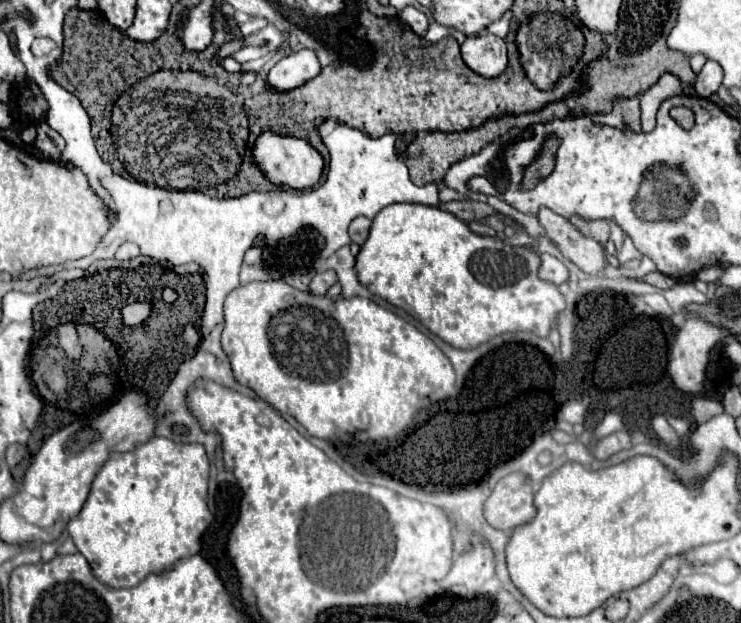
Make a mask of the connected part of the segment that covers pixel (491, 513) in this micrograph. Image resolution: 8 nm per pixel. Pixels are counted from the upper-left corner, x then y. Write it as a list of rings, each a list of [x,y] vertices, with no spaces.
[[[509,474],[497,482],[485,502],[485,518],[497,530],[513,530],[535,516],[533,484],[525,474]]]

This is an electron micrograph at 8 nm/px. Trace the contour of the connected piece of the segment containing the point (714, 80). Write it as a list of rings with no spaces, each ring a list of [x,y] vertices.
[[[705,62],[703,70],[697,74],[697,82],[695,82],[695,92],[701,96],[701,98],[707,98],[711,94],[715,94],[721,86],[721,80],[723,80],[723,72],[721,72],[721,66],[717,62]]]

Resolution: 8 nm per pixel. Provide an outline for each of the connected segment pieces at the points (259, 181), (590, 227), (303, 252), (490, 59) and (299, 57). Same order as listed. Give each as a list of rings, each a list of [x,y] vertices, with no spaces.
[[[245,156],[241,172],[233,180],[221,184],[219,188],[211,188],[209,194],[213,198],[231,198],[231,196],[243,196],[243,194],[247,194],[251,190],[265,192],[265,190],[277,190],[277,188],[281,188],[281,186],[277,186],[271,180],[267,180],[265,174],[251,160],[251,156]]]
[[[571,216],[571,222],[579,228],[581,234],[595,238],[599,244],[609,240],[609,222],[607,220],[585,220],[583,216]]]
[[[305,228],[295,236],[281,240],[273,248],[267,246],[263,250],[263,262],[267,272],[275,276],[309,272],[321,248],[323,248],[323,238],[315,230]]]
[[[495,34],[467,38],[461,44],[461,56],[473,72],[485,78],[495,78],[507,68],[505,40],[497,38]]]
[[[305,48],[299,52],[291,52],[281,62],[277,62],[267,74],[267,84],[275,92],[289,92],[315,78],[319,70],[321,66],[317,62],[315,52]]]

